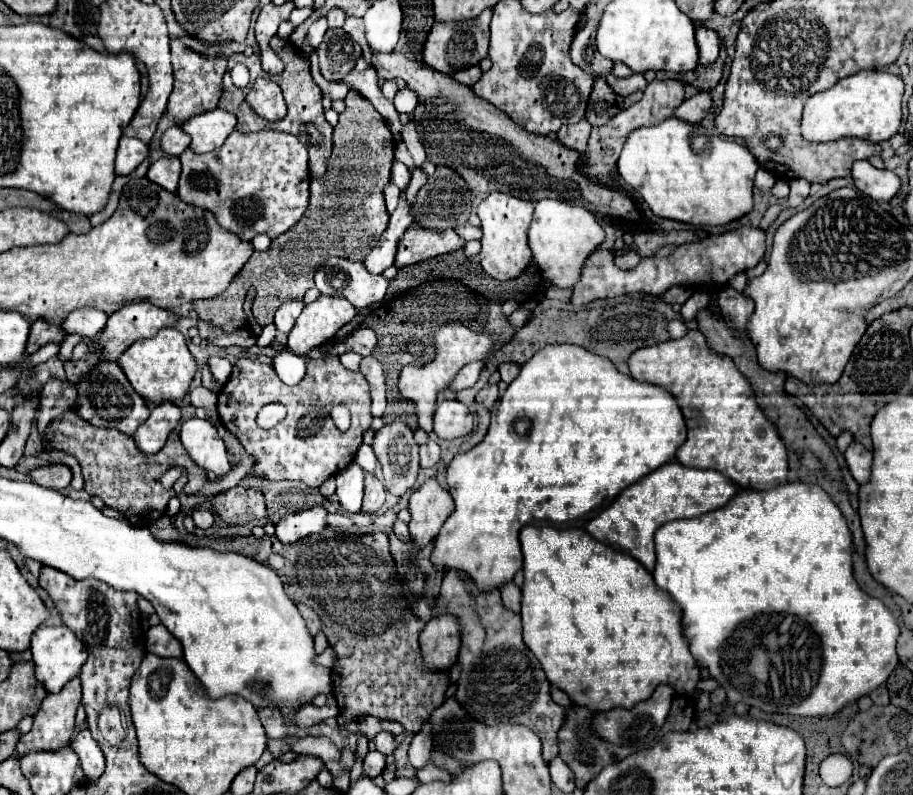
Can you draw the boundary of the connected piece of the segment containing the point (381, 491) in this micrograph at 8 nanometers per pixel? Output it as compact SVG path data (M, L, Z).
M366 474L366 484L364 484L364 504L362 504L362 512L366 514L374 514L380 510L380 506L384 504L384 496L386 496L386 488L384 484L374 476L374 474Z

